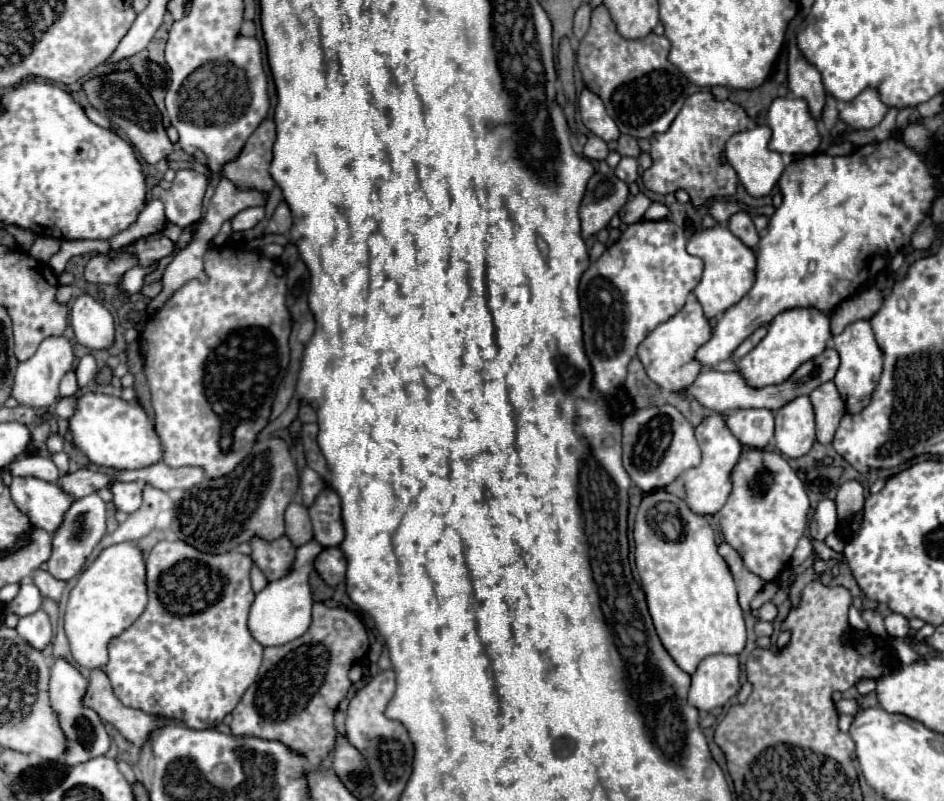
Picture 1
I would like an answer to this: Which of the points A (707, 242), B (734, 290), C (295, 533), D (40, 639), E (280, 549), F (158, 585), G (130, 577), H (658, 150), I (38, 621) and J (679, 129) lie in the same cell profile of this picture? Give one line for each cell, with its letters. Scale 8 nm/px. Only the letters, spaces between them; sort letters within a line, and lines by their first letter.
A B
C
D I
E
F
G
H J

